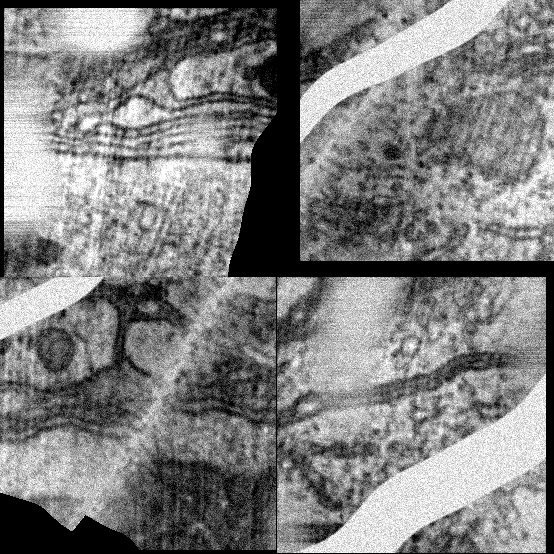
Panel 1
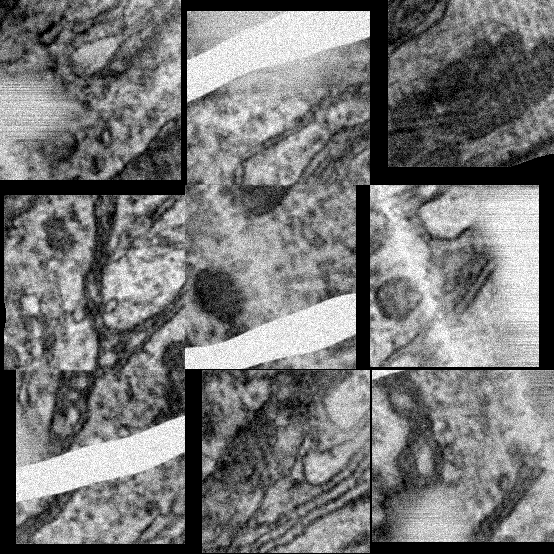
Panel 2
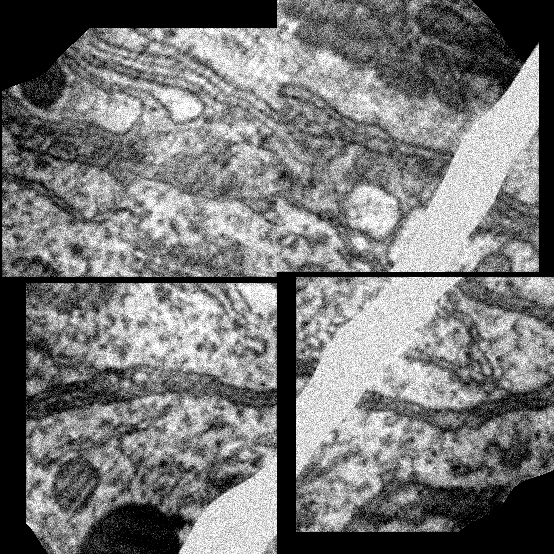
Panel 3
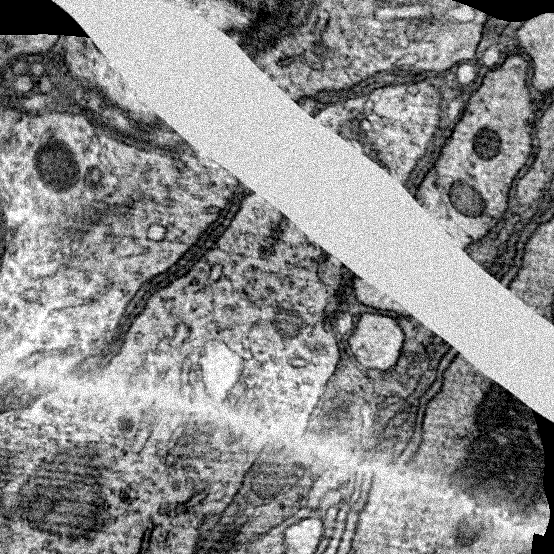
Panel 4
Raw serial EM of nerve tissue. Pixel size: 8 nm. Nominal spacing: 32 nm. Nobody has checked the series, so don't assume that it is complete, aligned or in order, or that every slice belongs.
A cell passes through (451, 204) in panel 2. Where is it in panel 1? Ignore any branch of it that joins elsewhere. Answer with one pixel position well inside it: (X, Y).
(161, 349)

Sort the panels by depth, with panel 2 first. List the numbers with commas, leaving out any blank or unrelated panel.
2, 3, 4, 1

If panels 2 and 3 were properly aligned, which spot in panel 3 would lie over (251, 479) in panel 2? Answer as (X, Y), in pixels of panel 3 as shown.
(224, 161)

